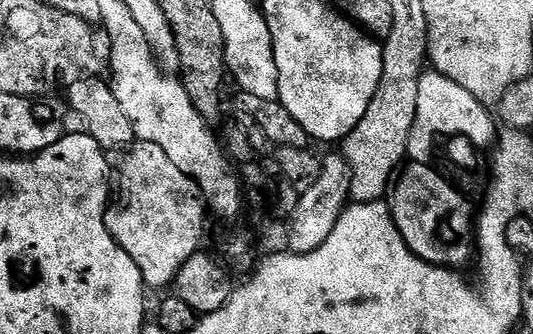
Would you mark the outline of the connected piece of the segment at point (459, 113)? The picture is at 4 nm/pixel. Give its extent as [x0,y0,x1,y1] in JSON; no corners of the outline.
[407,68,499,163]

